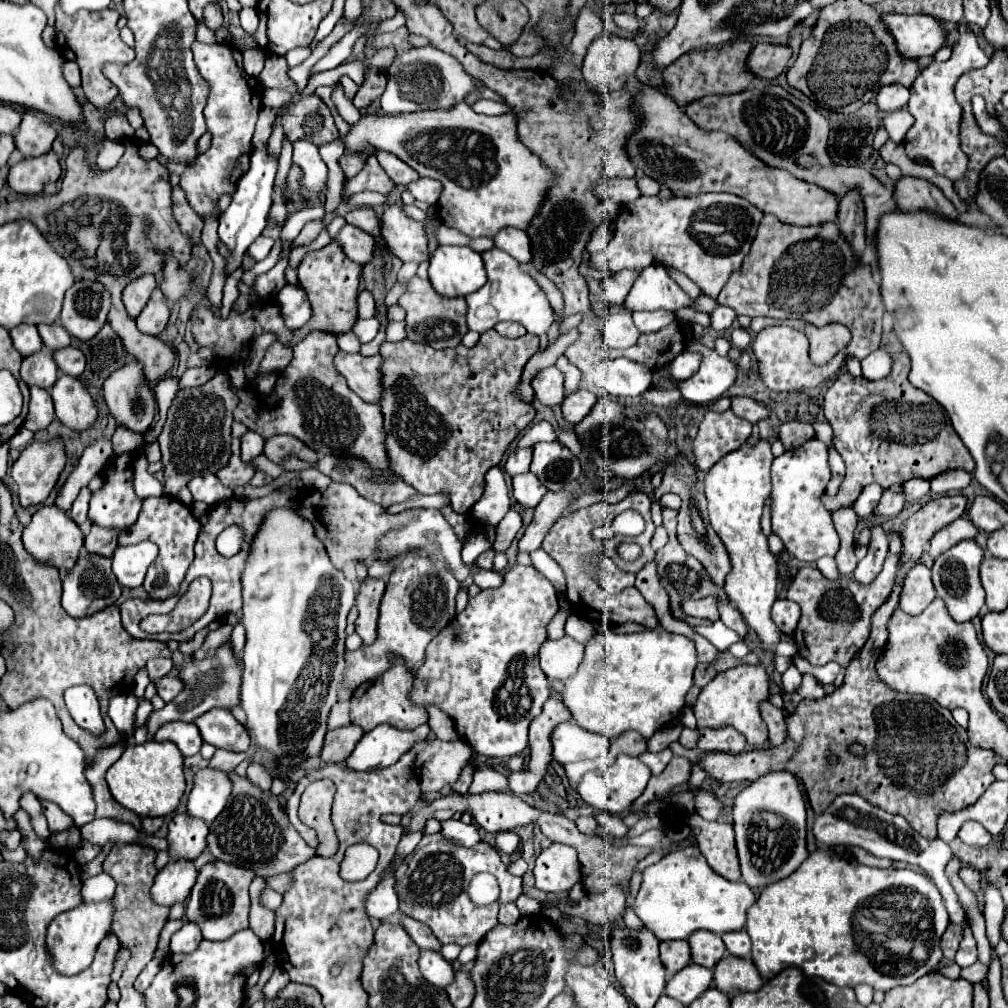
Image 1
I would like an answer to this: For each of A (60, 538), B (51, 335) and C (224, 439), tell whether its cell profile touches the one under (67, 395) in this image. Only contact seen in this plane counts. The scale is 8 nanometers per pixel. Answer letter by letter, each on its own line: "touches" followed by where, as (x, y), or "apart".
A: apart
B: apart
C: apart

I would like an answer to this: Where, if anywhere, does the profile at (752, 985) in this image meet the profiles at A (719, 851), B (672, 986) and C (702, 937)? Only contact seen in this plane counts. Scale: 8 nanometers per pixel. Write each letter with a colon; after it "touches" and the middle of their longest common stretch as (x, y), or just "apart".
A: apart
B: touches (712, 977)
C: touches (718, 961)

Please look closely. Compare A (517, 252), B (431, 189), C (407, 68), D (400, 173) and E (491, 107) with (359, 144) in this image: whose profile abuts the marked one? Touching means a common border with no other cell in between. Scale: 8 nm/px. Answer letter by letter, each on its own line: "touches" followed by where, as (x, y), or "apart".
A: touches (508, 226)
B: touches (439, 183)
C: touches (421, 110)
D: touches (402, 160)
E: touches (485, 114)

